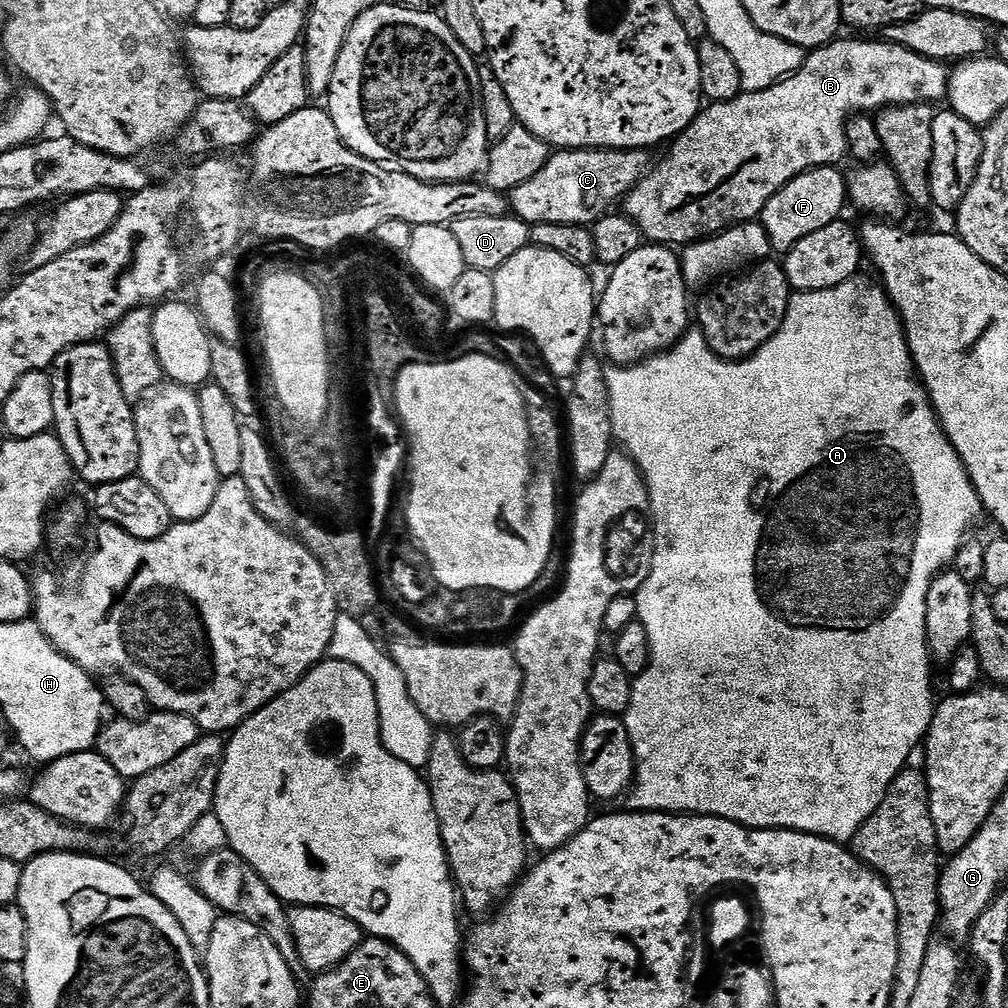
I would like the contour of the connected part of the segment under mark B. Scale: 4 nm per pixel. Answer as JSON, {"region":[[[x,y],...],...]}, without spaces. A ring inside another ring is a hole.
{"region":[[[837,38],[830,44],[824,44],[822,47],[809,51],[804,58],[804,64],[790,76],[785,76],[777,84],[771,84],[766,90],[757,92],[741,91],[739,96],[733,100],[718,100],[709,103],[699,114],[689,128],[685,128],[679,136],[671,141],[672,149],[668,152],[668,157],[664,161],[657,163],[655,167],[649,170],[630,190],[628,195],[622,201],[623,215],[629,216],[633,222],[640,228],[641,237],[645,241],[651,242],[656,246],[687,246],[696,243],[698,240],[707,240],[710,236],[717,236],[720,232],[728,228],[734,228],[738,224],[746,224],[755,221],[759,217],[761,210],[782,190],[782,186],[789,184],[798,174],[808,172],[811,168],[826,168],[839,165],[840,159],[848,156],[848,139],[846,138],[846,129],[848,122],[857,114],[876,114],[885,108],[890,108],[898,104],[930,104],[935,105],[936,100],[943,101],[948,95],[948,78],[950,68],[947,63],[931,60],[922,54],[914,54],[909,48],[902,47],[901,44],[891,42],[881,42],[876,38],[860,38],[864,40],[843,40]]]}

